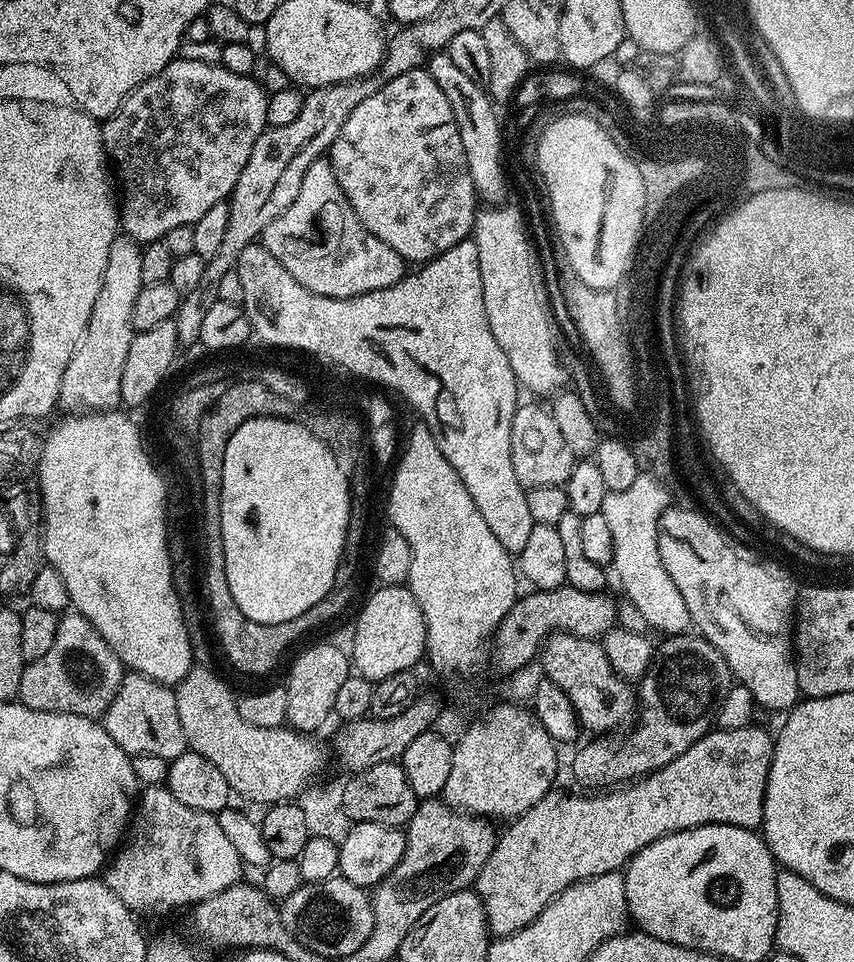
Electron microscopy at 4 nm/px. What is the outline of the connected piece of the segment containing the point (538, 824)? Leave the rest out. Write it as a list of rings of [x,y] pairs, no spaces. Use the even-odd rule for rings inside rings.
[[[749,726],[746,728],[739,728],[738,730],[726,730],[725,728],[721,728],[719,730],[707,732],[701,740],[694,742],[694,746],[690,746],[690,750],[686,750],[686,754],[678,754],[678,758],[674,758],[674,762],[662,766],[649,776],[642,776],[639,780],[631,781],[627,786],[617,786],[611,790],[600,790],[595,794],[580,794],[584,796],[571,796],[568,792],[553,790],[546,793],[538,802],[534,802],[534,806],[530,806],[530,810],[526,810],[521,816],[515,817],[515,819],[509,823],[512,825],[510,825],[505,832],[501,831],[499,833],[494,850],[490,854],[490,858],[486,858],[482,870],[475,878],[474,891],[480,896],[480,901],[484,907],[484,913],[488,919],[489,933],[491,933],[493,937],[499,938],[501,936],[509,936],[518,930],[522,930],[522,926],[534,922],[534,918],[538,918],[538,914],[542,914],[542,910],[546,910],[548,903],[551,902],[559,892],[566,890],[570,885],[576,884],[580,880],[589,880],[598,874],[620,872],[633,856],[639,854],[646,846],[650,846],[650,842],[654,842],[666,834],[690,830],[691,828],[697,828],[703,824],[729,824],[730,826],[738,826],[739,828],[759,829],[764,823],[764,795],[766,794],[766,782],[770,774],[774,736],[773,733],[768,731],[767,727],[756,727],[757,726]]]

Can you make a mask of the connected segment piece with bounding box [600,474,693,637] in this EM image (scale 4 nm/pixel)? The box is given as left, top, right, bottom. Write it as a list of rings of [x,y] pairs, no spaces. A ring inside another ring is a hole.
[[[641,475],[634,478],[633,484],[626,490],[608,492],[602,502],[602,515],[613,534],[613,558],[611,567],[616,568],[616,576],[624,587],[627,603],[638,606],[650,622],[654,622],[654,630],[662,626],[665,637],[687,633],[693,627],[690,610],[686,610],[686,602],[682,594],[678,594],[678,586],[666,574],[666,566],[662,566],[662,558],[658,552],[658,534],[660,533],[660,513],[670,506],[665,485],[652,476]]]

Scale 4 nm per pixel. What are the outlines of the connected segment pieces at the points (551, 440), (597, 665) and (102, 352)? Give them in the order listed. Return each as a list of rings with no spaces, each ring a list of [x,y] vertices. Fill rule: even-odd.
[[[521,403],[510,430],[510,462],[514,462],[518,482],[527,490],[534,486],[564,485],[570,478],[577,457],[573,456],[570,446],[562,439],[552,413],[545,405],[543,408],[540,404]]]
[[[553,632],[538,653],[538,664],[544,667],[543,675],[570,698],[581,729],[588,731],[589,728],[592,734],[612,734],[615,728],[622,727],[631,716],[633,719],[637,715],[637,693],[633,685],[610,666],[610,658],[606,658],[599,639]]]
[[[120,234],[110,246],[110,258],[106,258],[106,274],[100,276],[100,289],[98,298],[94,298],[94,310],[90,310],[90,322],[84,331],[84,337],[74,350],[70,362],[66,366],[66,374],[62,374],[60,387],[61,409],[72,414],[82,412],[106,412],[115,409],[120,404],[120,391],[122,390],[122,369],[126,367],[126,354],[130,351],[130,342],[134,335],[132,315],[134,314],[134,301],[138,299],[138,290],[144,288],[142,282],[142,254],[141,245],[129,236]]]

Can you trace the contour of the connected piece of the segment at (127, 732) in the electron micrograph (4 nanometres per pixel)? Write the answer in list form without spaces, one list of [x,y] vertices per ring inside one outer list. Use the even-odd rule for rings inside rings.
[[[129,671],[120,684],[114,702],[105,710],[102,723],[106,734],[122,746],[129,756],[154,754],[157,758],[166,758],[171,762],[189,751],[186,734],[182,734],[182,722],[178,719],[178,702],[175,691],[167,684],[144,676],[141,672]]]

